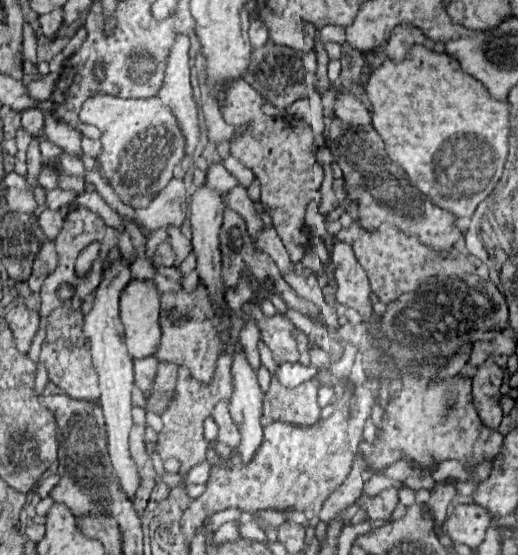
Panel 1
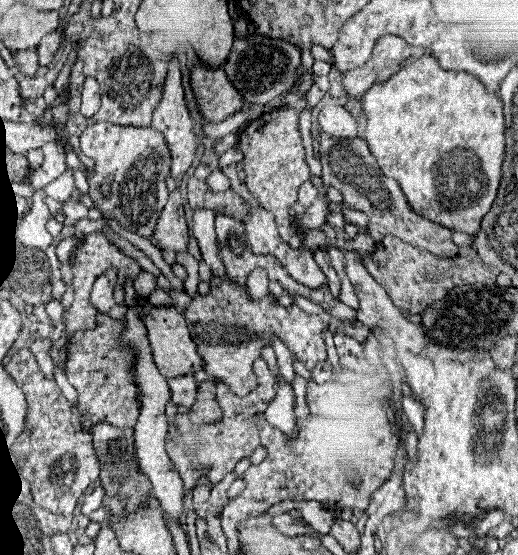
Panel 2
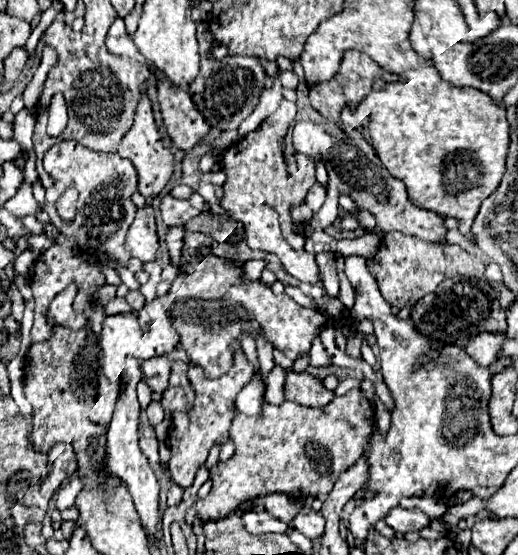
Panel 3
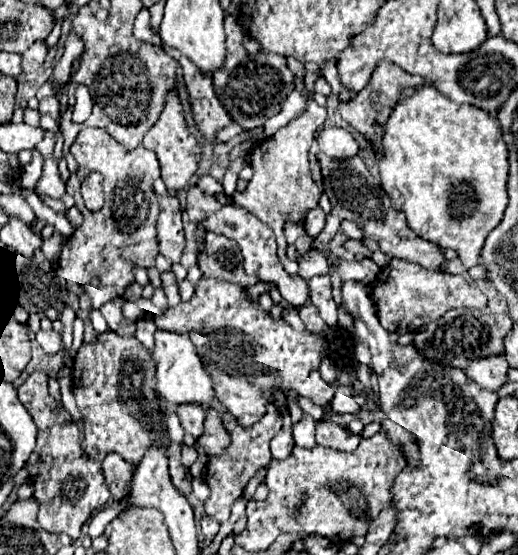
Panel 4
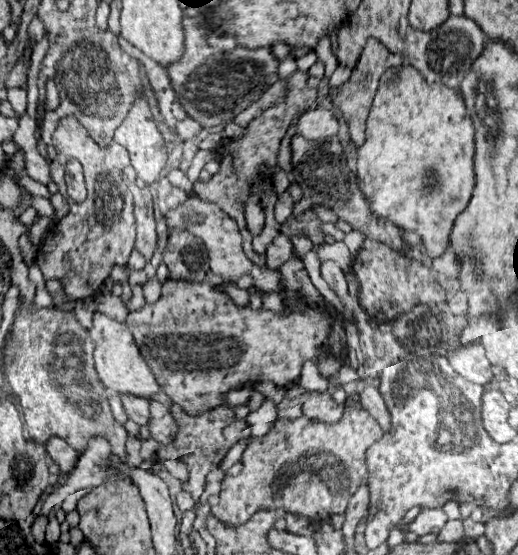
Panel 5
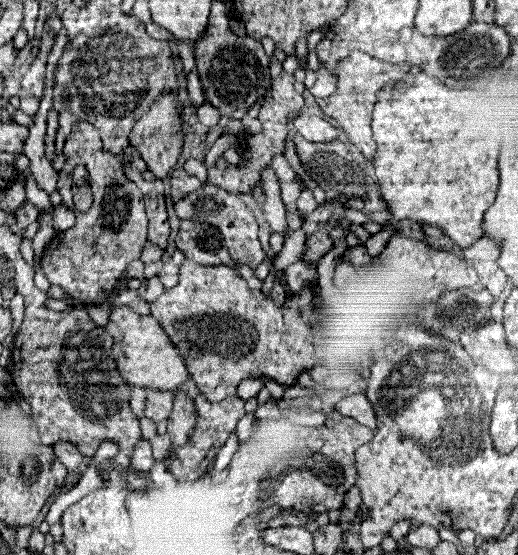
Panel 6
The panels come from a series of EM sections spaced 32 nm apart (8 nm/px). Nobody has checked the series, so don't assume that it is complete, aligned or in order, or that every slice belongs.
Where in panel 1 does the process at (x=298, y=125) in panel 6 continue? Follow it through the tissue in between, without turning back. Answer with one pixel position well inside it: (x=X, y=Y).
(x=351, y=110)

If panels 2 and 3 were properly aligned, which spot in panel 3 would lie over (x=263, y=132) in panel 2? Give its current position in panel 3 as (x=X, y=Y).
(x=240, y=156)

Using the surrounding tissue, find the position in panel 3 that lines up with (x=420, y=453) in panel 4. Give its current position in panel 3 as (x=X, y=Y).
(x=390, y=414)

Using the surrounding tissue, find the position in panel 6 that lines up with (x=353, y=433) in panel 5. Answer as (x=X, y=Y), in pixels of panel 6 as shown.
(x=339, y=434)

